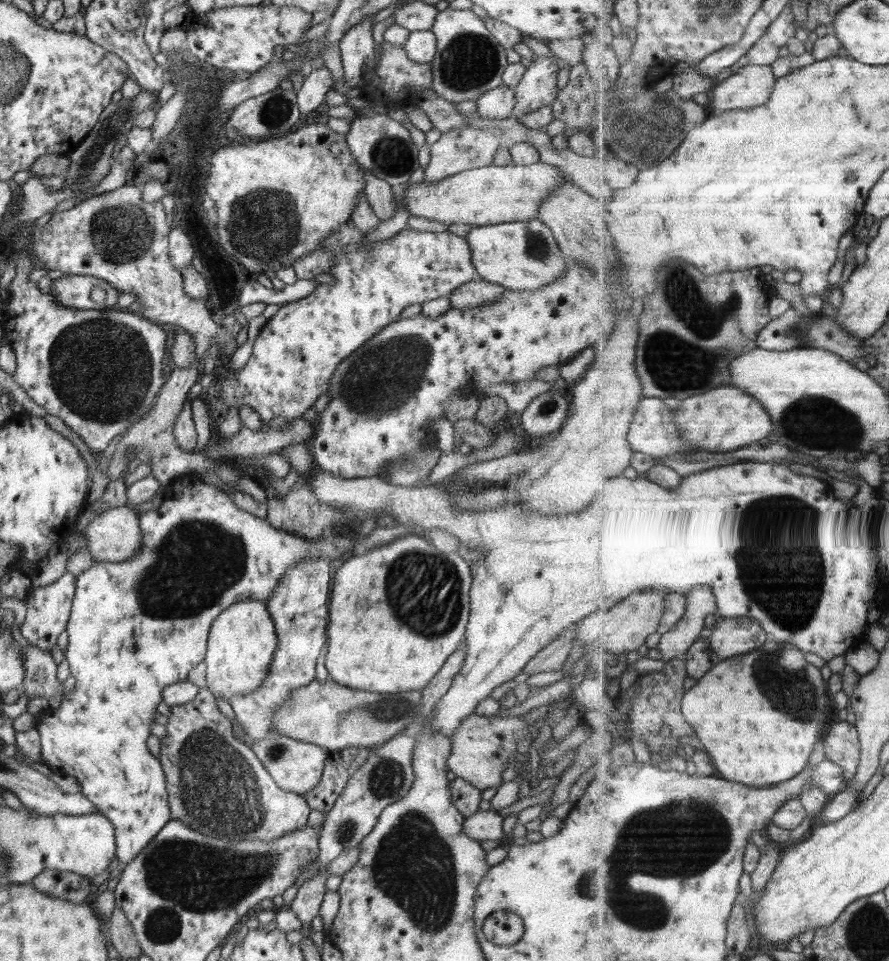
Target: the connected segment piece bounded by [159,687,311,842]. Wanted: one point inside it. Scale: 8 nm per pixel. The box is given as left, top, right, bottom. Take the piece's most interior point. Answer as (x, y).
(216, 785)

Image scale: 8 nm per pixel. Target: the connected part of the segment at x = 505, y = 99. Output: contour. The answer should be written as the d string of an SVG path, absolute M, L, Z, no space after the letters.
M502 84L482 93L476 102L477 114L483 118L502 120L508 118L513 114L513 108L516 105L516 98L514 98L514 90Z

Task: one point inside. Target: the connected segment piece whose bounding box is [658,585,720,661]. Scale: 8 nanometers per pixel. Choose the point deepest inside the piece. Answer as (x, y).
(703, 601)

